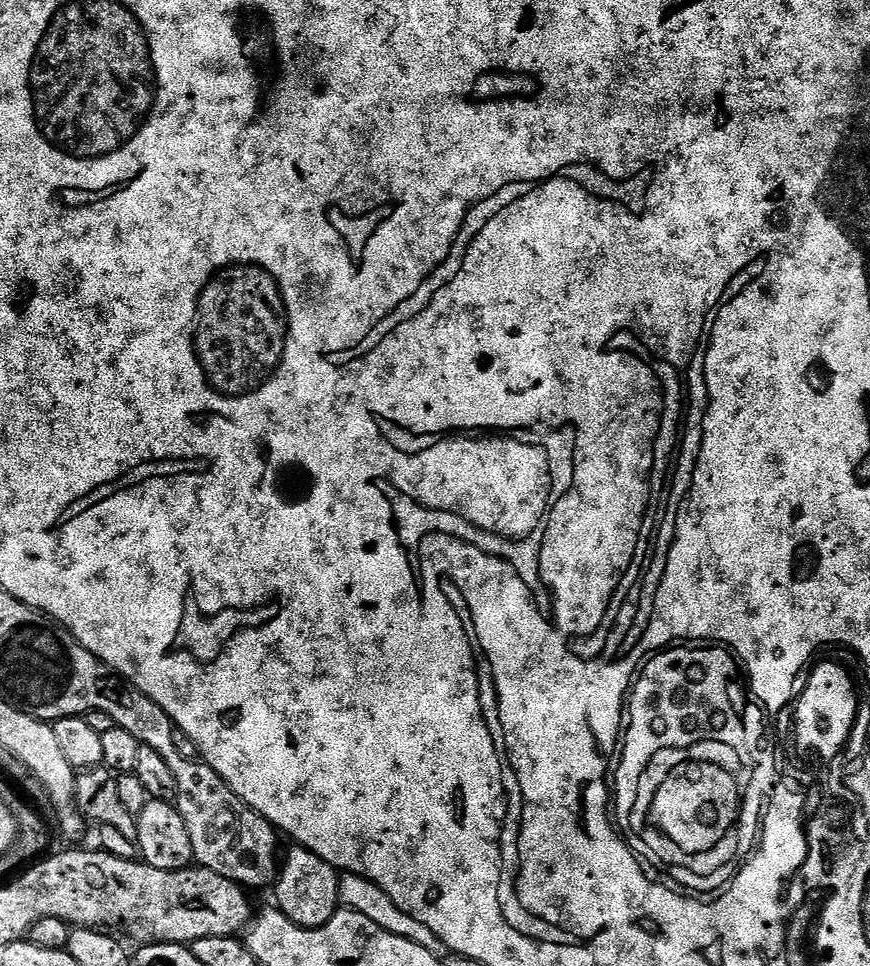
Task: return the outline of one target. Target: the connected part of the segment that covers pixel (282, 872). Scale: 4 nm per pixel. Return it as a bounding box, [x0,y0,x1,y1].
[274,846,341,928]

